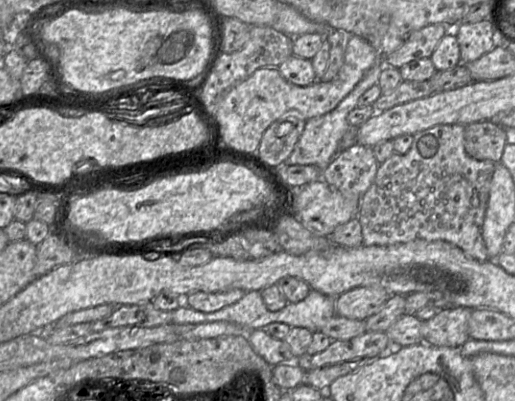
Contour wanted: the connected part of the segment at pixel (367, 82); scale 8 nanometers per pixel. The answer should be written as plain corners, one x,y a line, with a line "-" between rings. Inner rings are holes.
379,57
373,67
366,72
354,89
332,111
306,120
304,130
299,137
291,155
284,161
285,165
314,165
324,171
327,165
342,151
339,144
349,127
348,114
357,106
359,98
378,80
383,69
386,68
385,58

